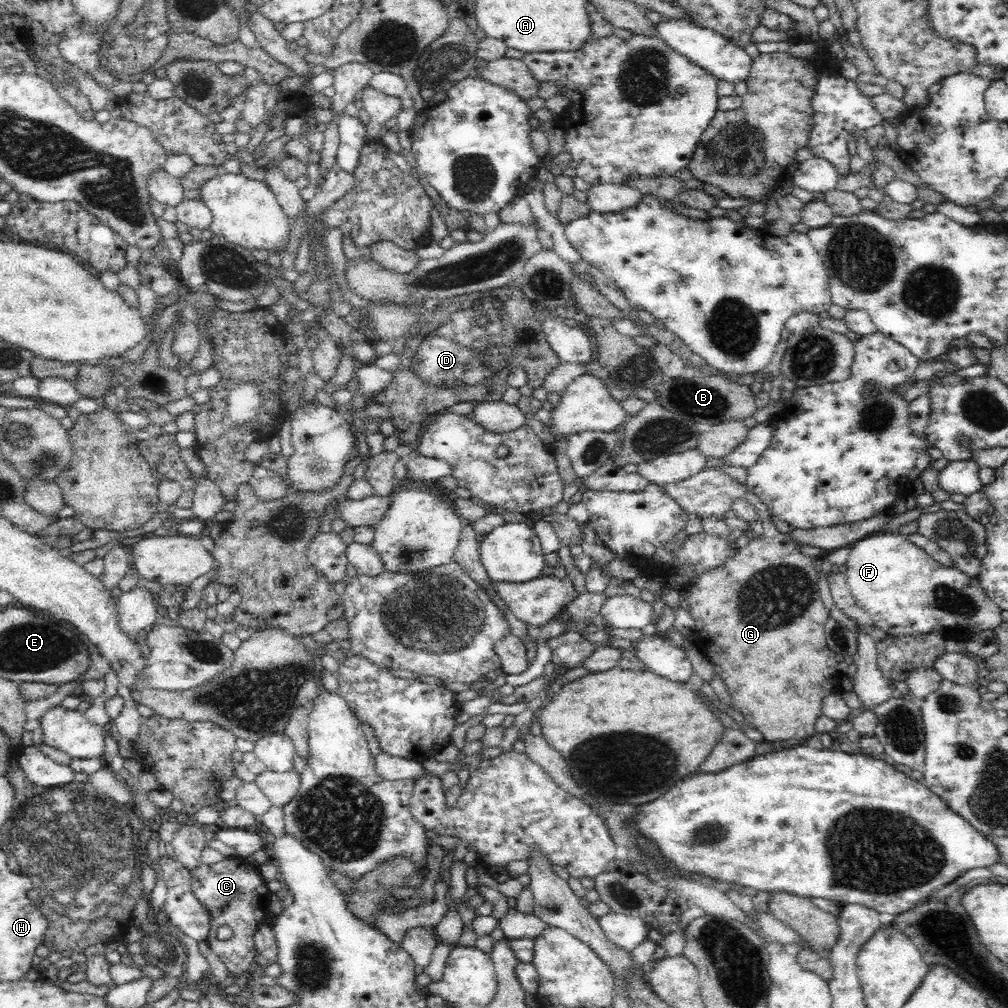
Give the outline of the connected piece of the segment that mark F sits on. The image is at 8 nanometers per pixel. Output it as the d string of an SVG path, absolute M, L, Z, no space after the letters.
M876 532L852 544L845 562L849 589L873 620L892 637L940 633L967 642L976 632L1000 626L1002 609L988 598L978 577L940 564L904 535Z

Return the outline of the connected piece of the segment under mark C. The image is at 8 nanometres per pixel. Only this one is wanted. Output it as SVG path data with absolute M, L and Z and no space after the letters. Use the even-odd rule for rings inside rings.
M233 856L226 857L211 866L200 864L198 868L191 870L191 891L211 916L212 928L208 934L208 944L224 962L231 976L245 976L250 964L255 962L258 949L254 943L254 935L265 924L266 914L269 912L271 893L258 867L240 856ZM222 926L229 926L232 929L234 932L232 938L218 940L217 930Z

